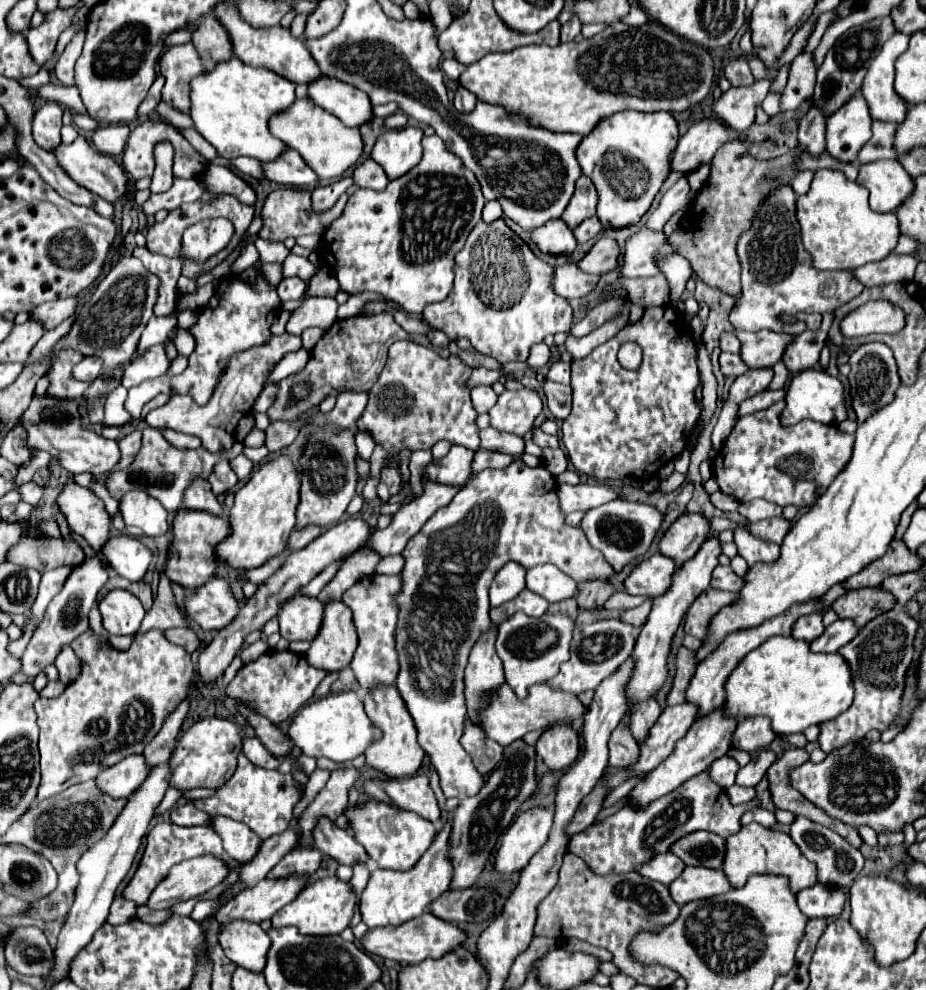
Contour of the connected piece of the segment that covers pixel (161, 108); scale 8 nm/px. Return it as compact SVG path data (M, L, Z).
M162 100L158 106L156 106L156 114L160 118L164 118L166 122L170 122L172 126L176 128L192 128L192 120L188 116L184 116L182 110L174 108L172 104L168 104L166 100Z

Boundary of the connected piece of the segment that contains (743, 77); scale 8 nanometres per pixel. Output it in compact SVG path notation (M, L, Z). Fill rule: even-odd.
M734 60L734 62L730 62L726 66L724 74L732 82L732 86L750 86L750 84L754 84L746 60Z

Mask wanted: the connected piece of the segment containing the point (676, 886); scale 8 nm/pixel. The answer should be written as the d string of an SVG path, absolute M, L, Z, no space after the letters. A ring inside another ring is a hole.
M686 866L686 870L682 870L680 878L670 882L668 890L670 890L672 898L676 900L676 904L684 906L686 902L692 902L692 900L704 900L704 898L722 894L722 892L728 892L730 884L722 870Z

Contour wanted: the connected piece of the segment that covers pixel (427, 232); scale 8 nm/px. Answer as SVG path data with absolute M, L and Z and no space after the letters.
M438 136L422 138L422 148L424 156L418 166L408 170L402 178L390 180L386 190L358 190L350 196L344 212L324 232L318 246L322 262L334 270L344 292L380 292L414 316L420 316L430 302L442 302L448 296L454 282L454 256L462 242L466 242L470 230L480 222L480 212L484 208L484 196L476 176L444 148Z

